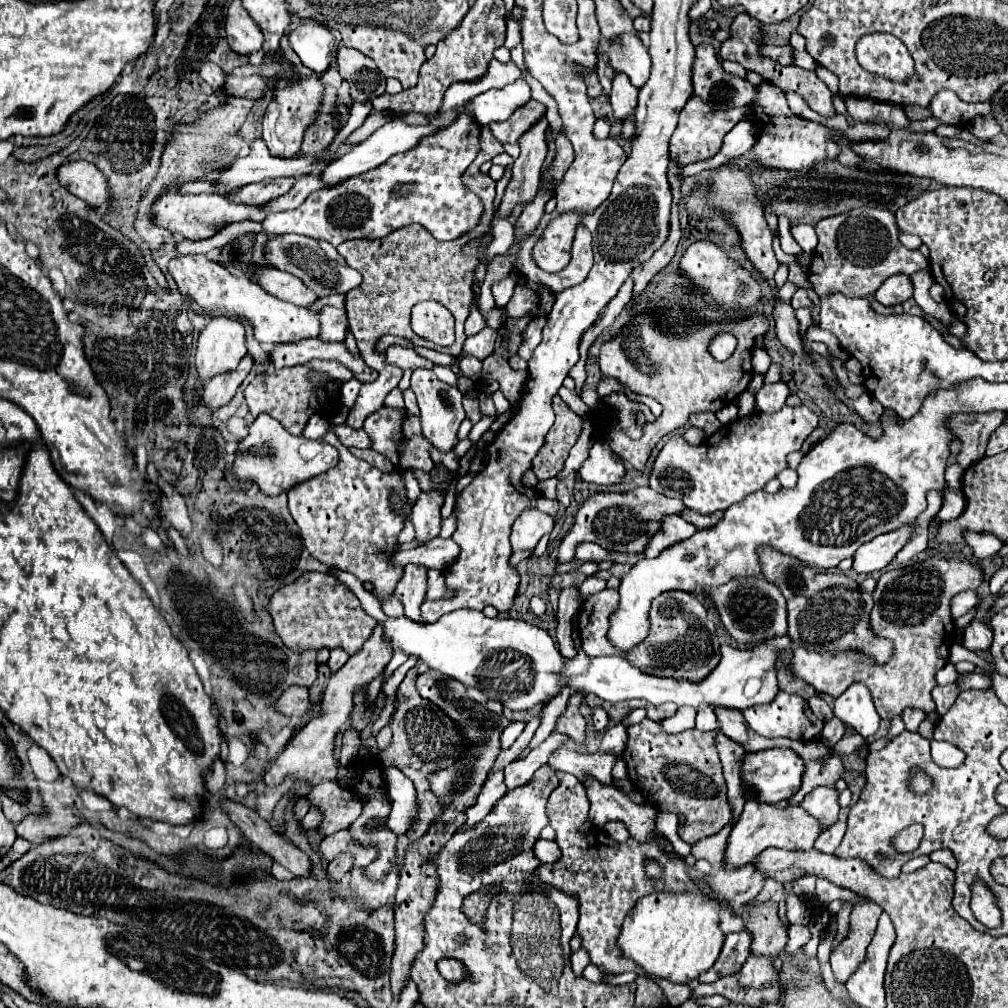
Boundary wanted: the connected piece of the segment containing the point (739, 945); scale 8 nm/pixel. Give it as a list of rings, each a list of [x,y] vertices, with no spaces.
[[[748,929],[740,931],[740,933],[730,933],[726,935],[722,953],[718,957],[718,961],[700,975],[700,983],[710,983],[716,979],[722,979],[726,975],[732,975],[734,971],[740,971],[742,963],[748,959],[750,955],[750,945],[752,945],[752,935]]]

